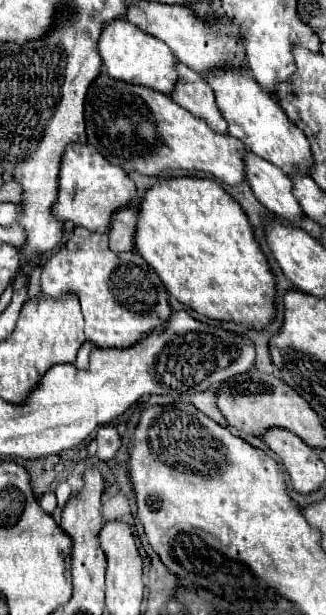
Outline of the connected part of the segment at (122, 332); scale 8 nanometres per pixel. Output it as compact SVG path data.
M82 226L74 228L74 238L70 238L64 246L60 246L42 266L42 294L46 296L64 296L68 292L76 292L82 304L82 314L86 320L86 338L100 348L126 348L132 342L142 340L142 336L154 332L154 328L162 328L166 320L172 316L172 308L168 304L168 290L158 278L158 274L150 268L140 254L122 252L116 254L110 250L106 234L90 232Z

